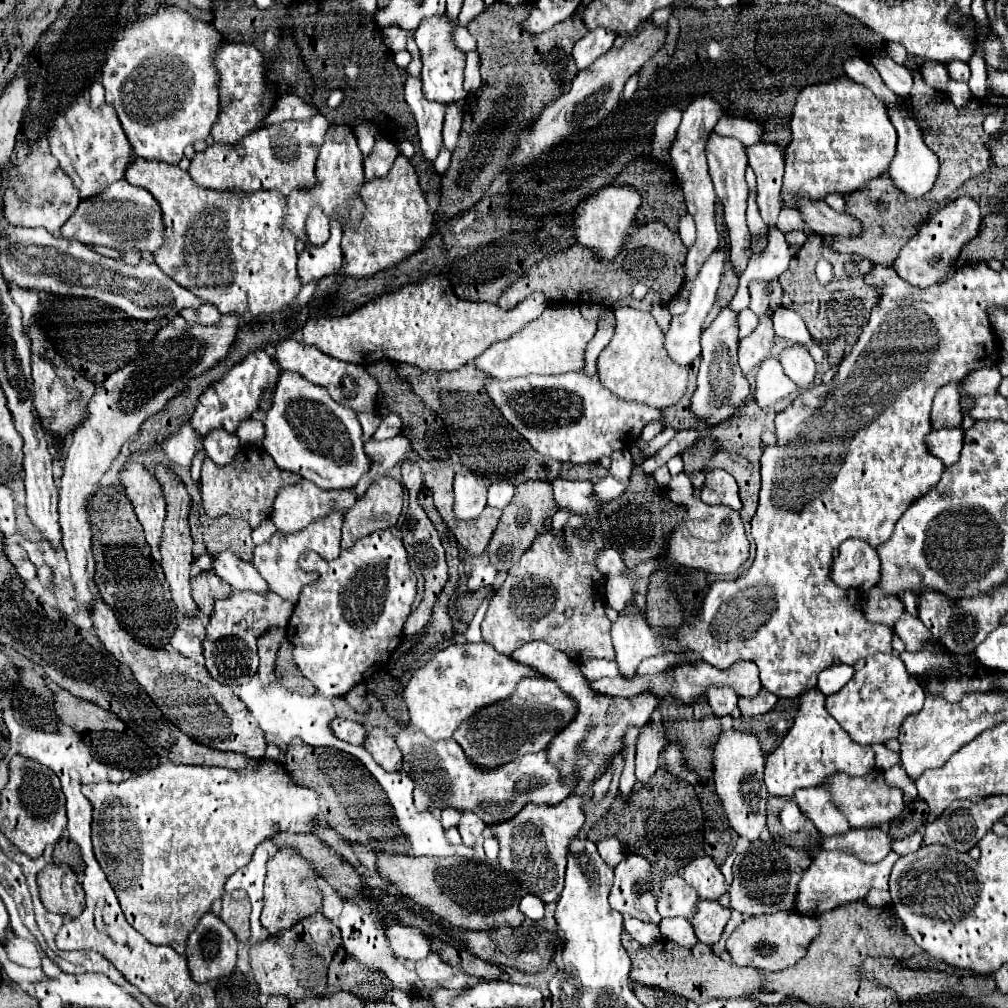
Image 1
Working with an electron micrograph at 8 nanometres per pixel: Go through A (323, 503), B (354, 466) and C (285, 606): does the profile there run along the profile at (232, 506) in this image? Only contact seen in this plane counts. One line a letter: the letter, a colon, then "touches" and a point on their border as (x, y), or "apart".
A: touches (276, 494)
B: touches (276, 465)
C: apart

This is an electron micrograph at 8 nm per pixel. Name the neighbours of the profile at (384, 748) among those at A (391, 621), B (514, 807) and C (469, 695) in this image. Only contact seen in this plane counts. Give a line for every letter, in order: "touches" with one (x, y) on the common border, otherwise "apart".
A: apart
B: touches (398, 748)
C: apart

